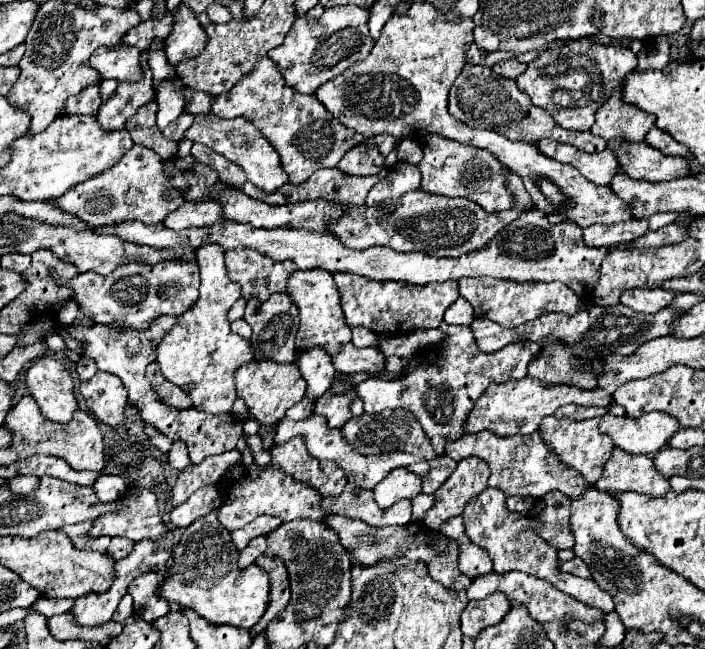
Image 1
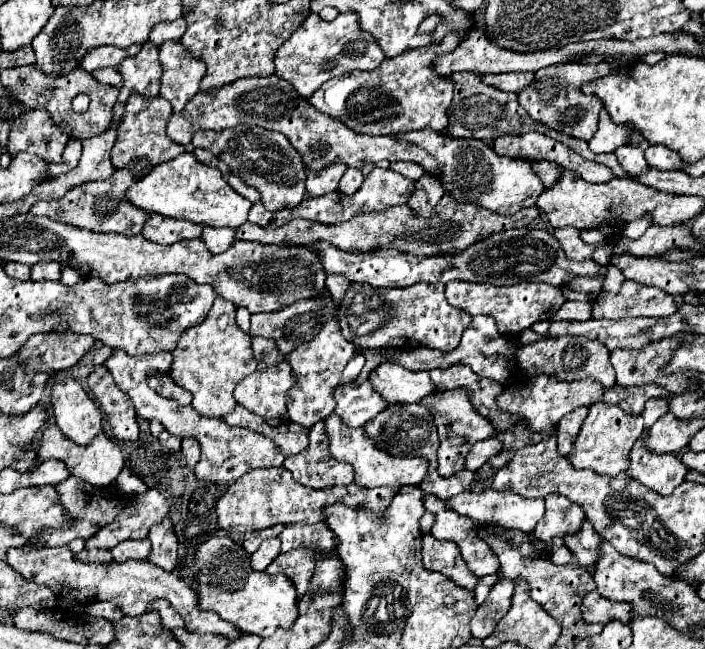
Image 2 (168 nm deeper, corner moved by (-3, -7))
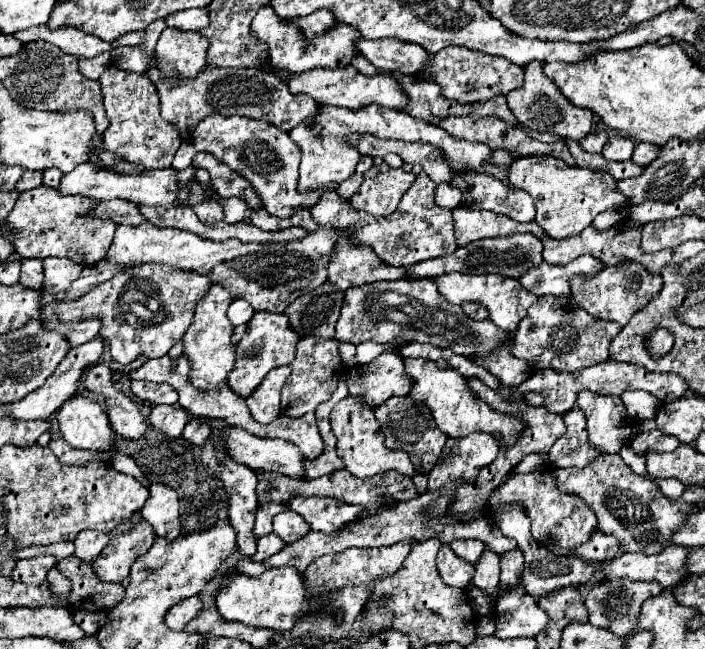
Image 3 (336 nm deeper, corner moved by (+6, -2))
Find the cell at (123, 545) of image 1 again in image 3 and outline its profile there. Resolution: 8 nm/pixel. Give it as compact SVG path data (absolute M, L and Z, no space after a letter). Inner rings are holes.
M140 521L130 533L114 537L92 563L96 575L110 583L122 583L130 573L130 565L152 547L154 537L154 529L144 521Z

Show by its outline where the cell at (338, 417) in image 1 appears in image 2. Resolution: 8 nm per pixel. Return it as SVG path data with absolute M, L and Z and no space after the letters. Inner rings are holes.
M365 380L361 386L355 382L341 384L335 390L335 398L335 414L341 416L341 420L351 428L363 426L387 408L387 402L381 398L381 394L377 394L377 390L373 390L369 380Z

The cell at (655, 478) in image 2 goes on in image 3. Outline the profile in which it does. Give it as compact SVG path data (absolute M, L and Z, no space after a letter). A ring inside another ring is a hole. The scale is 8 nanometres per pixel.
M644 429L640 433L636 433L630 441L630 447L634 449L636 455L646 457L650 451L656 453L666 453L666 451L674 451L678 447L678 441L674 437L664 437L658 429Z

